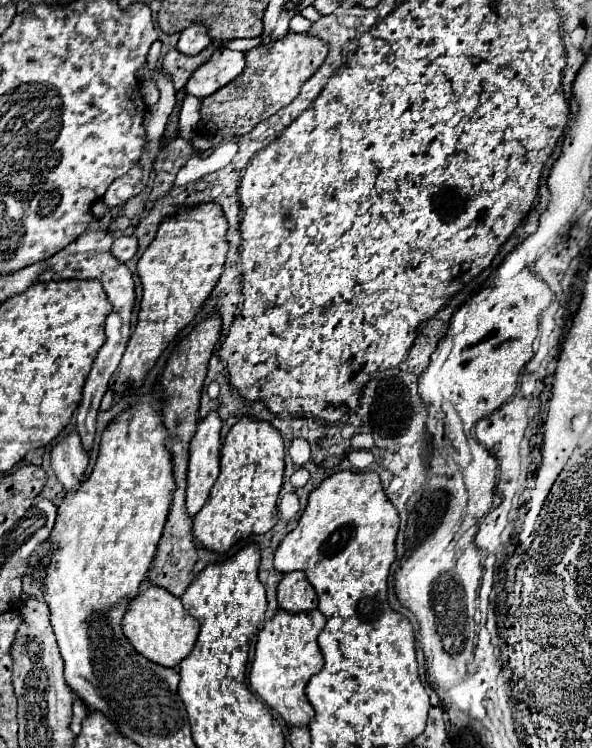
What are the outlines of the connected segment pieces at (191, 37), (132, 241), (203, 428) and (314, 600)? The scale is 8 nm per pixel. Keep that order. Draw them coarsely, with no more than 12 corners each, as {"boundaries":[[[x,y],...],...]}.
{"boundaries":[[[194,23],[180,33],[176,49],[198,55],[212,43],[210,35]],[[118,235],[112,255],[122,263],[130,261],[138,251],[134,235]],[[218,413],[198,423],[190,443],[186,509],[208,501],[220,467]],[[304,571],[278,583],[278,603],[298,613],[318,607]]]}

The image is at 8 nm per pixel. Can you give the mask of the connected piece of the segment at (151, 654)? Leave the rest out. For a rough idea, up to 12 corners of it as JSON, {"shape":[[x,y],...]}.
{"shape":[[150,585],[122,619],[128,641],[162,667],[194,649],[200,623]]}

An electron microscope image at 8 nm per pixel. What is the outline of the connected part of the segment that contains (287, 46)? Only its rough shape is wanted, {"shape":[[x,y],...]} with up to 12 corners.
{"shape":[[288,33],[202,101],[200,135],[252,131],[300,93],[328,45]]}

